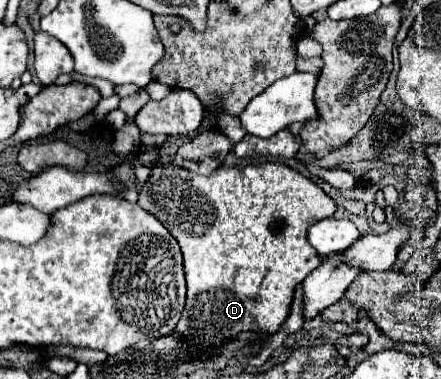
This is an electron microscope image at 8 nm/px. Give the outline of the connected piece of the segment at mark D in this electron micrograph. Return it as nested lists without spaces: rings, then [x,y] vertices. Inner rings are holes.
[[[160,162],[152,168],[152,174],[148,178],[148,182],[144,184],[142,192],[140,192],[140,200],[138,204],[148,210],[150,214],[154,214],[162,226],[168,228],[168,232],[178,240],[182,256],[184,256],[184,272],[186,272],[186,282],[188,282],[188,298],[186,298],[186,306],[182,310],[182,318],[176,324],[176,328],[172,330],[174,334],[184,338],[184,346],[188,348],[198,348],[200,352],[204,352],[206,348],[218,346],[218,342],[228,342],[230,338],[236,338],[240,332],[278,332],[278,328],[282,326],[282,322],[286,322],[288,314],[290,314],[290,302],[294,298],[294,290],[296,286],[314,270],[322,264],[322,258],[318,256],[318,252],[310,246],[308,242],[308,228],[324,218],[330,218],[336,212],[336,202],[314,182],[310,182],[306,176],[302,176],[300,172],[288,168],[286,164],[260,164],[260,166],[244,166],[244,168],[236,168],[236,166],[220,166],[218,170],[214,170],[214,174],[210,176],[202,176],[202,174],[194,174],[194,172],[186,172],[182,168],[178,168],[172,162]]]

